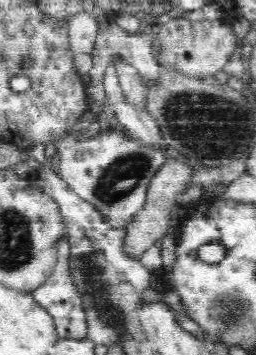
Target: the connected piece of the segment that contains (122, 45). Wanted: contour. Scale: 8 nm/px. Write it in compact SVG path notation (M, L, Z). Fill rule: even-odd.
M114 22L103 24L96 48L91 51L93 68L89 70L91 76L93 76L93 84L95 84L95 80L97 80L97 84L93 86L95 90L86 90L86 95L89 96L89 94L91 94L95 100L105 99L105 89L103 85L104 72L106 68L108 68L108 65L110 65L111 56L113 54L118 54L122 59L133 66L133 68L139 71L142 83L148 90L155 90L155 88L159 86L159 82L161 82L161 78L163 78L166 70L160 64L157 64L155 57L152 55L151 40L153 40L153 37L153 35L147 36L141 35L140 33L129 34Z

